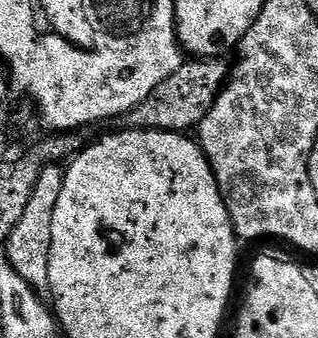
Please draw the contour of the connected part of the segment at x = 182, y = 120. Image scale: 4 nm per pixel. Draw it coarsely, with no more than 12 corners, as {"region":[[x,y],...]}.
{"region":[[191,58],[124,116],[135,131],[190,133],[227,78]]}

